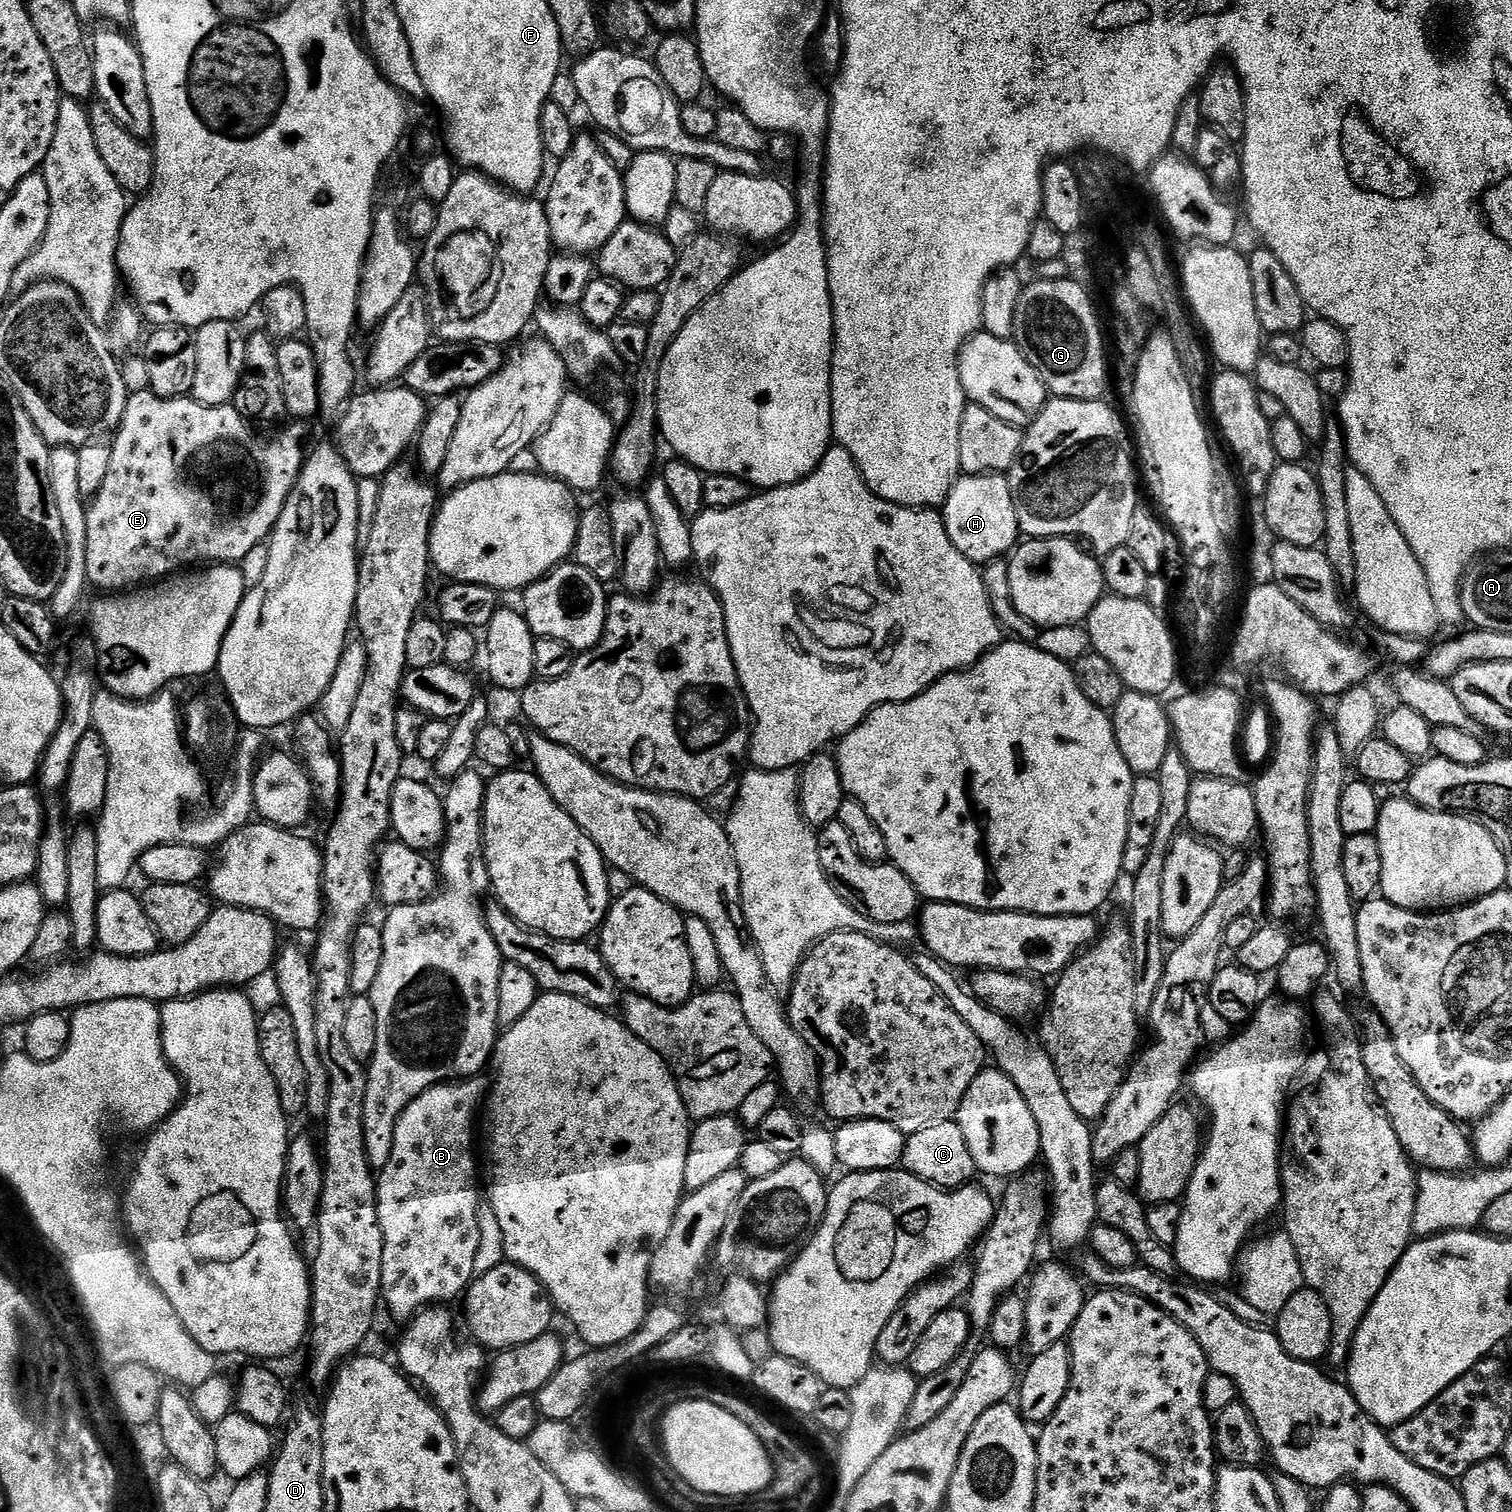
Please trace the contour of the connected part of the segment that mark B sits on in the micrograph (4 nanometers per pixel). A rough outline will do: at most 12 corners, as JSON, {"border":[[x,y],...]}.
{"border":[[484,1078],[427,1088],[376,1182],[383,1307],[467,1293]]}

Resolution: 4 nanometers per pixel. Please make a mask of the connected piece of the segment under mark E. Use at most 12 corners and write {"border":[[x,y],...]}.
{"border":[[131,393],[87,505],[120,594],[239,565],[304,469],[227,404]]}

